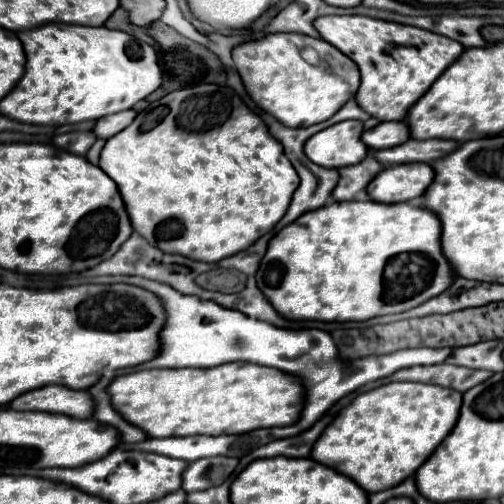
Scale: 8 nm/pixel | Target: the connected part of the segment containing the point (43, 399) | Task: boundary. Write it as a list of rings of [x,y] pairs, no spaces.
[[[44,386],[14,398],[10,408],[70,414],[74,418],[92,418],[94,400],[86,390],[70,390],[66,386]]]

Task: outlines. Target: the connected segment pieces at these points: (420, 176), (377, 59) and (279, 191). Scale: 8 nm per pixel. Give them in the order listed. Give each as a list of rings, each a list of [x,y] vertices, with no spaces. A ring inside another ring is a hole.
[[[396,164],[384,168],[366,190],[378,202],[406,202],[424,194],[432,180],[434,170],[430,164]]]
[[[322,16],[314,22],[318,32],[324,40],[340,48],[346,56],[350,56],[362,76],[362,84],[356,92],[356,102],[364,112],[368,112],[374,118],[406,118],[408,110],[418,102],[418,98],[434,84],[434,80],[462,54],[464,46],[452,38],[446,38],[442,34],[434,34],[430,30],[422,30],[416,26],[406,24],[394,24],[370,16]]]
[[[240,100],[224,124],[206,132],[182,130],[176,124],[174,112],[148,132],[128,126],[106,142],[98,166],[116,182],[138,234],[164,252],[182,254],[200,262],[218,262],[252,246],[254,240],[270,232],[282,218],[298,188],[298,174],[286,158],[282,144]]]

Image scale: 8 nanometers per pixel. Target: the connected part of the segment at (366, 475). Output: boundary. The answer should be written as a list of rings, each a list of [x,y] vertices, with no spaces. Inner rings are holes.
[[[420,382],[384,384],[376,390],[360,394],[350,406],[346,406],[332,420],[330,428],[322,432],[310,456],[316,462],[322,462],[324,466],[340,470],[340,474],[350,476],[368,494],[388,490],[390,486],[398,486],[408,476],[414,476],[416,470],[426,462],[426,458],[438,448],[438,444],[452,432],[458,420],[458,414],[460,414],[460,402],[462,402],[460,392],[442,388],[442,386],[434,386],[434,384],[420,384]]]

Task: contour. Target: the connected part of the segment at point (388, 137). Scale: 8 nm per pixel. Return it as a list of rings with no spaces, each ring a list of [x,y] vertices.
[[[382,122],[372,130],[362,134],[364,144],[370,150],[386,150],[390,146],[400,146],[402,142],[410,140],[410,130],[406,122]]]

